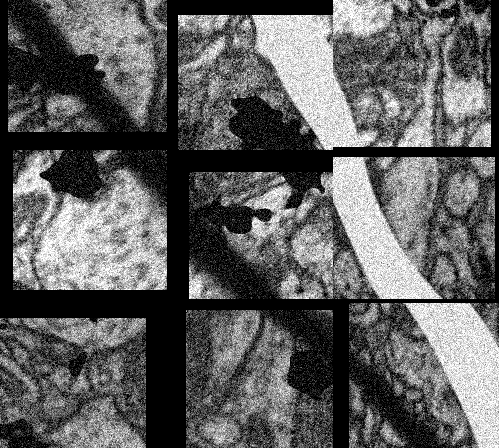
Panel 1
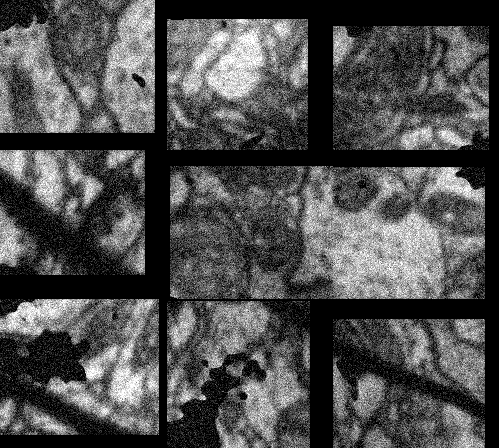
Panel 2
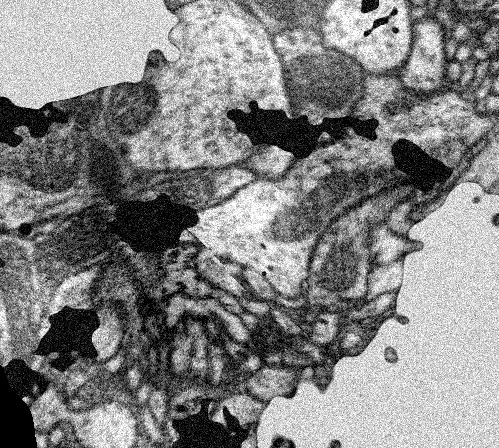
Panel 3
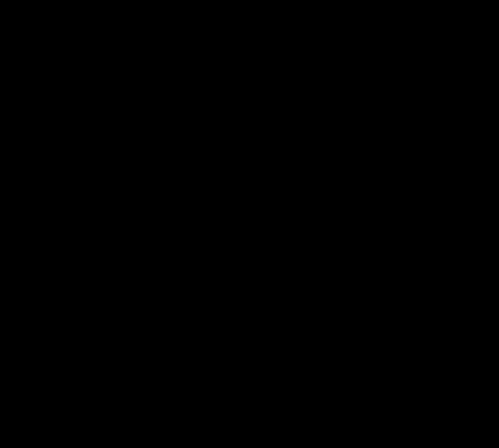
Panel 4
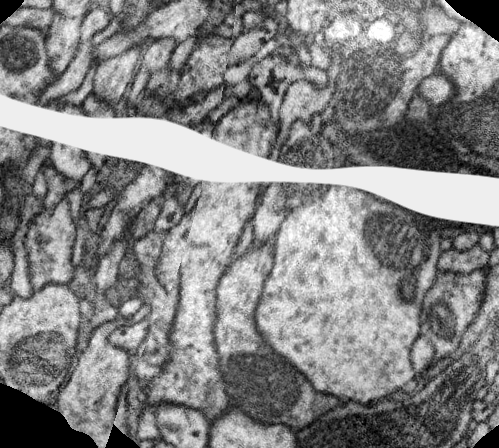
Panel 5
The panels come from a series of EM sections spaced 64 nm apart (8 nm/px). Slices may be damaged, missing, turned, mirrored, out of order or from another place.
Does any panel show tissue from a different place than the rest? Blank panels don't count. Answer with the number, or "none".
none

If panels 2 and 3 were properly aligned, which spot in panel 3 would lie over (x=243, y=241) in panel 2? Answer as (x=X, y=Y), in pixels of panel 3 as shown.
(x=105, y=253)

